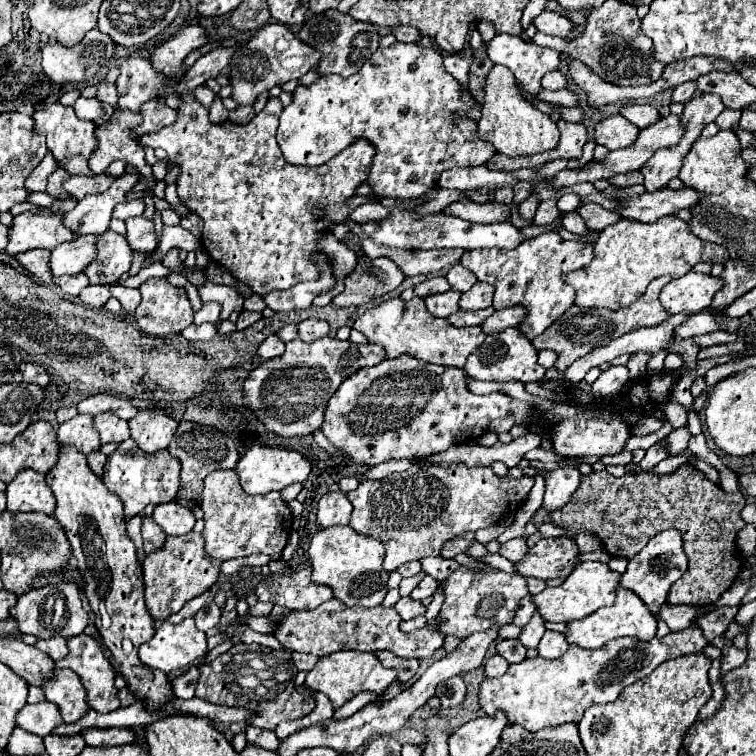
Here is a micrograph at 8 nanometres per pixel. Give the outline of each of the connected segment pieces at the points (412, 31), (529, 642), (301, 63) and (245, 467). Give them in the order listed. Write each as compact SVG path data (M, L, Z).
M405 25L393 27L393 29L389 29L389 33L393 33L395 39L401 43L419 43L423 39L423 35L415 27L405 27Z
M533 615L533 619L523 627L523 633L521 633L519 641L521 641L527 649L535 649L537 643L541 641L543 633L545 633L545 627L543 627L543 625L545 625L545 623L541 621L541 617Z
M271 23L265 25L247 45L243 45L233 61L231 61L231 87L233 87L233 99L239 105L251 105L255 103L257 95L263 91L269 91L275 85L283 85L291 79L303 77L307 71L311 71L321 59L321 53L309 47L307 43L299 41L285 25Z
M253 445L237 461L235 471L239 475L239 483L241 483L245 493L263 495L263 493L269 493L269 491L281 491L283 487L293 485L293 483L303 483L311 473L311 463L301 453L291 451L291 449Z

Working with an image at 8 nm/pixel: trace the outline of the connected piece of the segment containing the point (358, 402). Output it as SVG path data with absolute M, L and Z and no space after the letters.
M401 355L349 375L329 399L321 431L355 463L373 467L389 459L447 451L451 445L483 435L491 419L515 413L515 419L521 421L527 411L531 411L531 405L505 393L473 395L467 389L463 369L425 365L425 361Z

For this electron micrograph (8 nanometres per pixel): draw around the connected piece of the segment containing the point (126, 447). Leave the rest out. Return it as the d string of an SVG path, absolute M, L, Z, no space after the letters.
M127 439L119 445L119 449L107 457L105 463L105 473L103 473L103 483L119 495L119 499L125 505L125 521L131 517L139 515L149 503L159 505L159 503L169 503L175 499L179 491L179 461L169 455L169 451L157 451L157 453L141 453L137 445L133 445L133 439Z

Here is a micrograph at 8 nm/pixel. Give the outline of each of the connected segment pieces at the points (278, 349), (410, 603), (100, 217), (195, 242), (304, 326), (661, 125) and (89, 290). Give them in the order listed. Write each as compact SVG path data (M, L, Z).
M271 335L271 337L267 337L265 343L259 345L259 353L257 353L257 357L259 357L261 361L269 361L269 359L281 355L283 351L285 351L285 343L283 343L277 335Z
M401 597L397 603L395 603L395 609L397 613L403 617L403 619L413 619L421 613L425 613L425 607L421 605L421 601L415 601L411 597Z
M123 173L113 185L99 195L83 197L75 209L65 213L65 225L75 235L101 235L109 229L111 213L117 203L125 203L127 193L139 183L139 173Z
M163 227L163 235L161 235L161 243L159 243L159 249L155 251L155 259L161 259L171 247L179 247L179 249L183 249L183 251L197 251L199 247L201 247L201 241L193 235L193 233L189 233L189 231L185 231L183 227Z
M305 319L301 323L297 323L297 331L299 331L299 339L305 343L313 343L319 337L325 337L329 333L329 323L321 321L321 319Z
M669 115L669 117L661 117L657 123L645 127L645 129L639 129L639 135L635 139L633 145L625 147L625 149L615 149L615 151L609 151L601 161L589 161L587 165L579 167L579 169L565 169L565 171L559 171L555 177L549 179L549 185L553 189L569 189L577 183L583 183L583 181L597 181L597 179L611 179L613 175L619 175L619 173L629 173L629 171L635 171L635 169L641 169L641 165L653 155L653 151L659 151L659 149L665 149L665 147L673 147L677 145L677 141L681 141L683 137L683 129L681 129L681 123L679 123L679 115Z
M89 285L79 293L79 299L89 307L103 307L111 297L107 285Z

